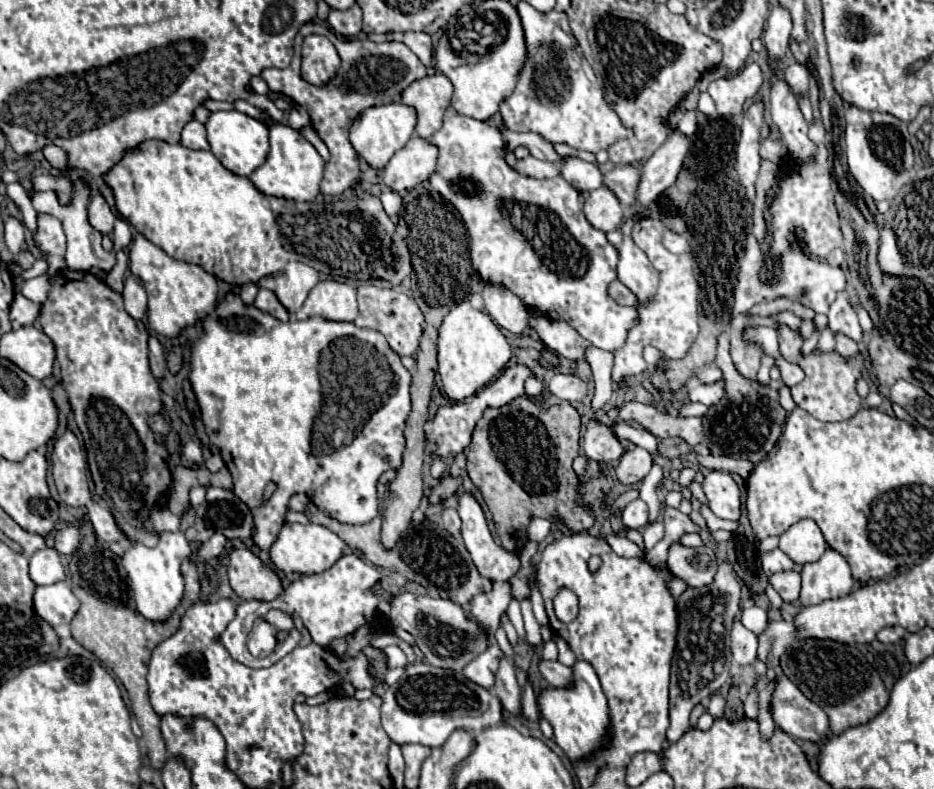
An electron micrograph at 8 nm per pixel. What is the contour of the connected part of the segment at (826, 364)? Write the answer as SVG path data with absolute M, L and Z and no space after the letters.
M784 324L778 330L778 338L780 338L780 354L788 362L798 364L806 372L806 378L800 384L792 386L792 398L794 398L796 406L800 406L810 416L824 420L824 422L848 420L862 408L862 398L856 394L856 378L860 378L860 368L862 368L862 356L860 354L856 354L850 362L842 360L836 352L832 352L832 354L812 352L810 356L800 356L800 346L804 340L800 334L792 332Z

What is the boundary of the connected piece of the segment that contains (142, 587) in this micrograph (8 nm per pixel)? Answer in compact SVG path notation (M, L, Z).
M184 530L162 532L154 548L146 548L144 544L134 542L130 544L130 548L124 550L122 566L128 572L136 608L144 618L166 620L170 612L180 604L184 592L184 578L180 574L180 566L188 556L192 556L192 548L184 536Z

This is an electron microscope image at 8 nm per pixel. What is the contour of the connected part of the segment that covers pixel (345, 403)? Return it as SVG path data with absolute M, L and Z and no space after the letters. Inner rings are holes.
M228 292L218 302L218 306L214 310L210 310L200 322L202 322L202 334L192 344L192 354L188 360L188 368L190 368L188 380L196 394L196 402L200 408L200 416L202 416L206 434L208 434L210 442L220 450L220 454L234 478L234 494L238 498L242 498L242 502L246 502L252 508L254 526L256 526L254 542L262 550L270 550L272 542L276 540L276 536L284 524L288 500L292 494L298 494L298 492L304 492L324 514L328 514L330 518L336 518L338 522L344 522L344 524L370 522L378 514L376 484L378 484L380 474L384 470L398 468L402 464L402 450L404 450L404 434L402 432L404 432L404 420L410 412L410 392L408 392L410 390L410 372L402 366L400 356L388 346L384 336L380 332L374 332L368 328L356 328L352 322L330 322L330 320L322 320L322 318L308 318L304 322L300 322L300 320L280 322L280 320L272 318L270 314L258 310L256 306L246 306L242 302L242 298L234 292ZM270 480L274 480L278 484L276 498L270 498L268 502L264 502L262 490Z

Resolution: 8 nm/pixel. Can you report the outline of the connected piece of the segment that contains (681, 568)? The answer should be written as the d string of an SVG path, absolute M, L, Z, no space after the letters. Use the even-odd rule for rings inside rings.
M674 542L668 552L668 570L692 588L708 586L718 570L718 558L708 546L686 548Z

